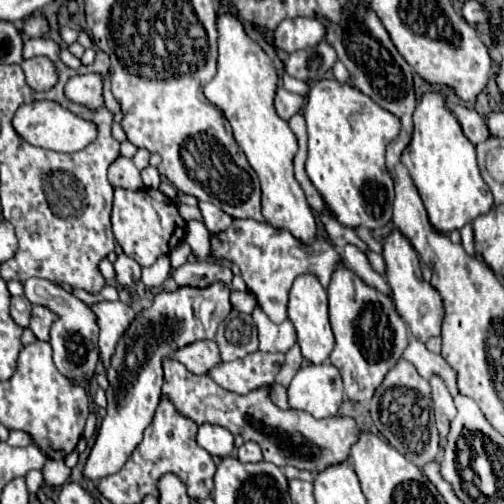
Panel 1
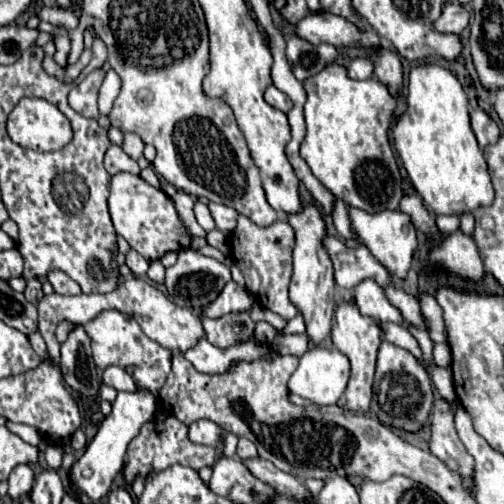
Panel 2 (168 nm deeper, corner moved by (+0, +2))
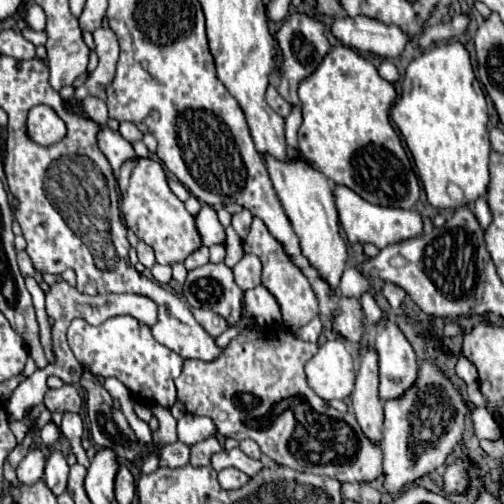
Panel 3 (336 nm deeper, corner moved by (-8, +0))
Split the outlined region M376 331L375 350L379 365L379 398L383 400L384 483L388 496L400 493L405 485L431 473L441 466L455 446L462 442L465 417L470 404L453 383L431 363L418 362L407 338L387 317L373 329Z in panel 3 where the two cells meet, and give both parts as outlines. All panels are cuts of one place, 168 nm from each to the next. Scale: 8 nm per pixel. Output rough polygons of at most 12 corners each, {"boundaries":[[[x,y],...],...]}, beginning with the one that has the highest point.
{"boundaries":[[[392,318],[373,330],[379,398],[400,398],[416,384],[419,362]],[[423,361],[384,403],[388,496],[441,466],[470,404]]]}

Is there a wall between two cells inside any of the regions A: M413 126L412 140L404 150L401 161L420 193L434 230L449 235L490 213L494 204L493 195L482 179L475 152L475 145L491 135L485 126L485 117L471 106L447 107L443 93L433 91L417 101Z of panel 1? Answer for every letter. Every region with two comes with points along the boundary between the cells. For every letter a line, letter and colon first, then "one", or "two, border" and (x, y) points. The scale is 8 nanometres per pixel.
A: two, border (449, 107), (448, 109), (459, 124), (461, 131), (475, 144)

